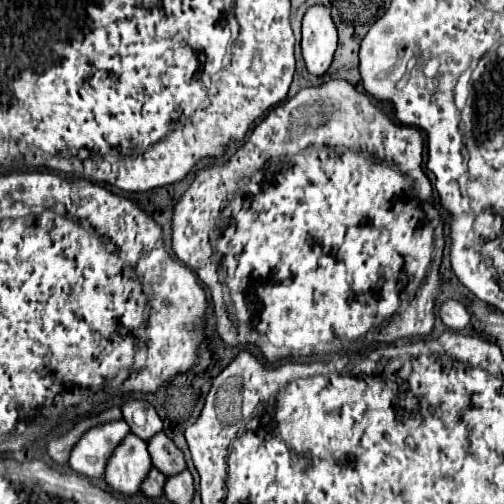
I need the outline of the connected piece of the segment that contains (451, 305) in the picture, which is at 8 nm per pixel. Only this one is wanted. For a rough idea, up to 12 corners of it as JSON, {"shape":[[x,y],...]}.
{"shape":[[460,301],[440,305],[440,319],[452,331],[462,331],[470,315]]}

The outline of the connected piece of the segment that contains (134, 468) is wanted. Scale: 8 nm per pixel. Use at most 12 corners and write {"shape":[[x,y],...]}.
{"shape":[[130,433],[106,465],[106,483],[136,495],[152,461]]}

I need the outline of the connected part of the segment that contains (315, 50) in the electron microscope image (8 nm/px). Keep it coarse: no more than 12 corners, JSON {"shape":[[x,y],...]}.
{"shape":[[322,5],[302,21],[302,57],[322,77],[336,51],[336,27]]}

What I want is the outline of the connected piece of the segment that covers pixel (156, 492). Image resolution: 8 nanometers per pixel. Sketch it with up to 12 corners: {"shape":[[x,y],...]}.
{"shape":[[158,469],[148,473],[142,493],[156,499],[162,491],[166,477]]}

